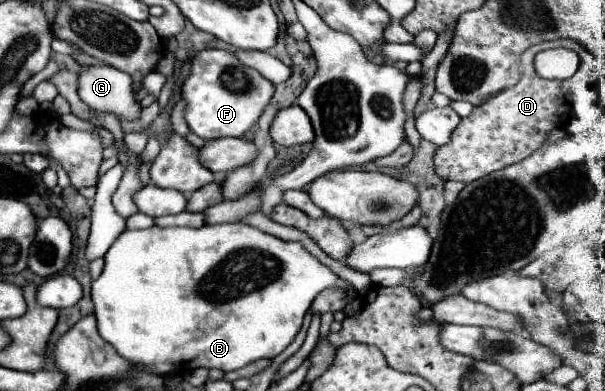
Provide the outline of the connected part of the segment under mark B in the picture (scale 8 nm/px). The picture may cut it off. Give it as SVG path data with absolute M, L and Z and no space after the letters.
M221 223L221 225L203 225L199 229L183 229L183 227L175 227L175 229L163 229L163 227L149 227L149 229L141 229L141 231L131 231L125 229L117 241L111 245L111 249L105 255L105 269L103 273L93 281L93 289L91 289L91 297L95 303L95 317L97 317L97 329L99 335L115 347L115 351L127 359L129 363L139 365L143 371L151 373L151 375L187 375L193 369L205 367L205 369L221 369L221 371L235 371L241 369L257 359L273 359L277 357L281 351L285 351L285 347L295 339L295 335L299 333L301 325L303 325L303 317L307 313L307 309L311 307L311 303L315 301L315 297L325 291L325 289L339 289L345 295L349 295L349 291L353 291L353 285L347 283L345 279L337 277L327 265L323 265L319 259L315 259L301 243L297 241L283 241L277 239L269 233L263 233L251 225L245 223Z

